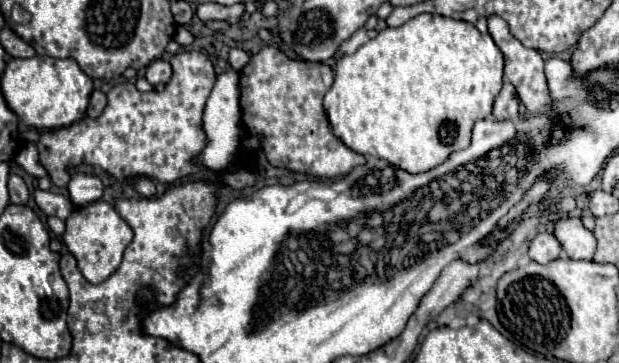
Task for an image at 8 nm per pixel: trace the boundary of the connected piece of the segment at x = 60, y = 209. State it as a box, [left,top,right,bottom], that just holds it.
[34,188,72,220]

